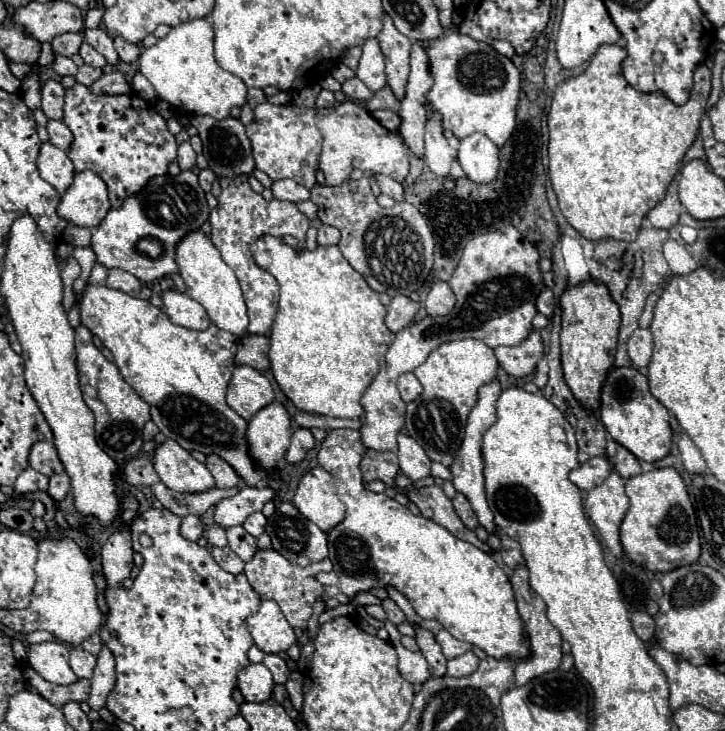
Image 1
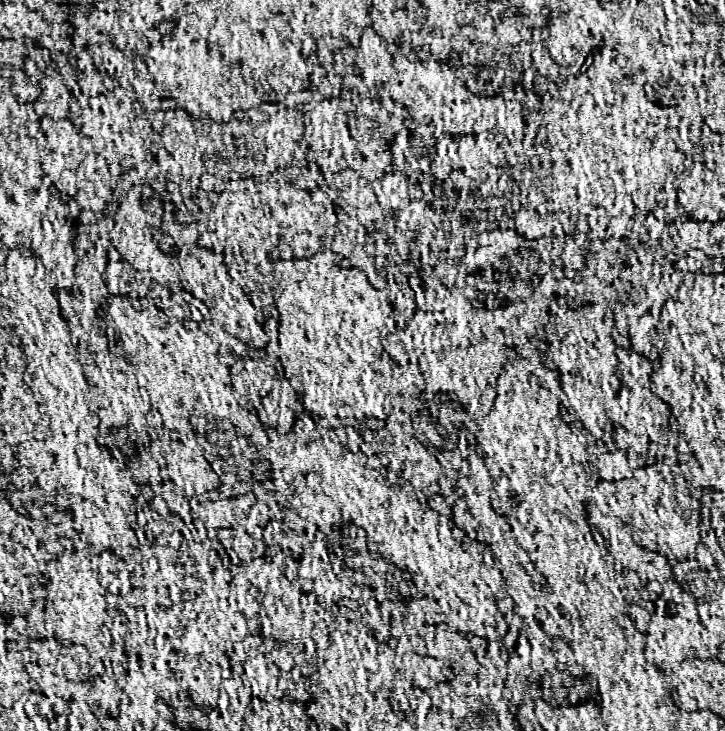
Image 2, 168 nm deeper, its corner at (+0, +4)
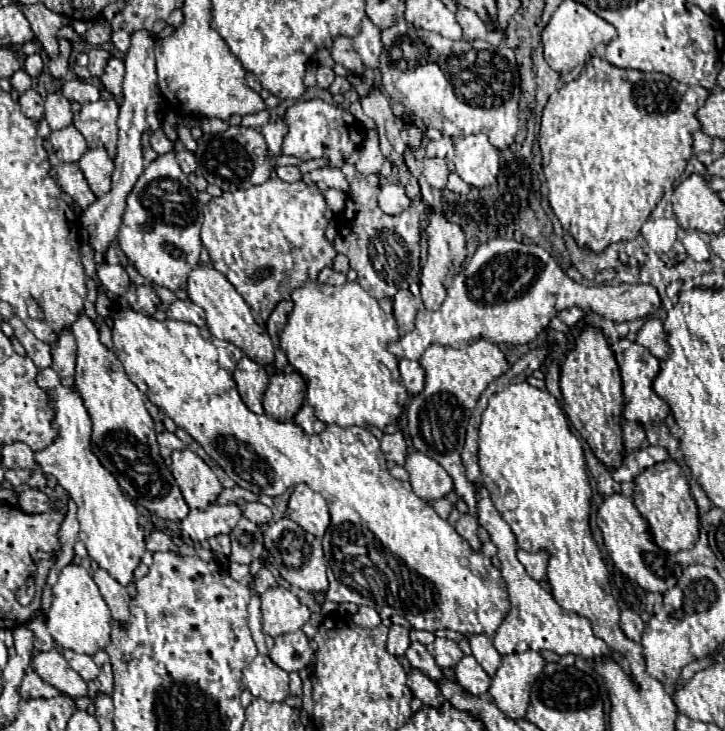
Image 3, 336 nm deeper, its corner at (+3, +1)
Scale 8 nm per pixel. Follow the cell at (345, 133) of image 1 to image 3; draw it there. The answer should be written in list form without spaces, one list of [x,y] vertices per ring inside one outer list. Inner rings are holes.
[[[322,99],[294,103],[292,107],[288,107],[284,121],[288,123],[288,135],[284,139],[282,153],[294,155],[302,161],[324,157],[328,159],[328,167],[342,167],[350,157],[350,153],[354,151],[354,147],[360,149],[366,137],[366,129],[358,121],[354,121],[348,109],[330,105]]]

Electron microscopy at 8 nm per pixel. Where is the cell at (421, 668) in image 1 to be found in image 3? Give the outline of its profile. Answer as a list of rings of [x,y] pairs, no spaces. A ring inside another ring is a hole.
[[[410,667],[406,683],[412,689],[414,697],[418,697],[422,703],[432,705],[432,707],[440,707],[440,703],[444,703],[444,697],[442,697],[442,691],[440,691],[440,683],[434,681],[432,677],[428,677],[426,673],[422,673],[420,669]]]

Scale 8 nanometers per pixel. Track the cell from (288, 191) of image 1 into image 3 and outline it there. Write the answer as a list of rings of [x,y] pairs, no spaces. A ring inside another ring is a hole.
[[[318,169],[318,171],[312,171],[312,173],[306,173],[302,177],[304,183],[308,185],[318,185],[320,189],[328,189],[328,187],[334,187],[334,189],[340,189],[340,191],[348,191],[348,181],[344,179],[344,173],[340,169]]]

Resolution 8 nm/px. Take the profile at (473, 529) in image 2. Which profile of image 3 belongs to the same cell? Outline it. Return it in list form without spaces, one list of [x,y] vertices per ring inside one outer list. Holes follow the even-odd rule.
[[[462,513],[460,515],[460,519],[456,523],[456,531],[470,543],[470,547],[474,551],[478,551],[482,547],[480,539],[478,539],[478,523],[476,523],[476,519],[470,513]]]

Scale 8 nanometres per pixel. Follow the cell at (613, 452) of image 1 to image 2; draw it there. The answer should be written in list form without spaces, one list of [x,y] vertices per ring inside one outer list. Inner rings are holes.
[[[615,428],[613,430],[613,442],[615,442],[615,448],[623,450],[623,452],[635,452],[635,454],[643,454],[645,452],[645,444],[637,436],[629,434],[623,428]]]

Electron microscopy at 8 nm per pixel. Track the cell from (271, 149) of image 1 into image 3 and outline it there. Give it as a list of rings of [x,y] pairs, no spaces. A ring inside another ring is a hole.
[[[282,119],[270,121],[270,123],[266,123],[264,127],[260,127],[260,133],[262,133],[264,139],[266,139],[268,155],[270,155],[270,157],[282,155],[282,143],[284,143],[284,137],[286,137],[286,133],[288,133],[286,123],[284,123]]]

